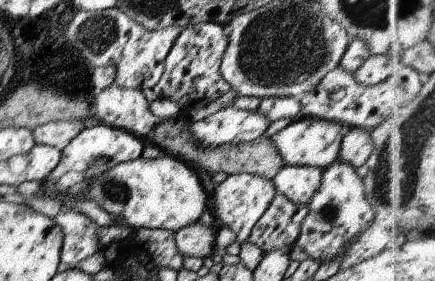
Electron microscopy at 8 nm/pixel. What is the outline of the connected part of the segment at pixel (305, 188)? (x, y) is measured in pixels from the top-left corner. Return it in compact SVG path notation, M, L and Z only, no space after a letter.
M283 165L271 178L275 194L284 195L295 205L306 205L317 191L323 169L296 165Z

